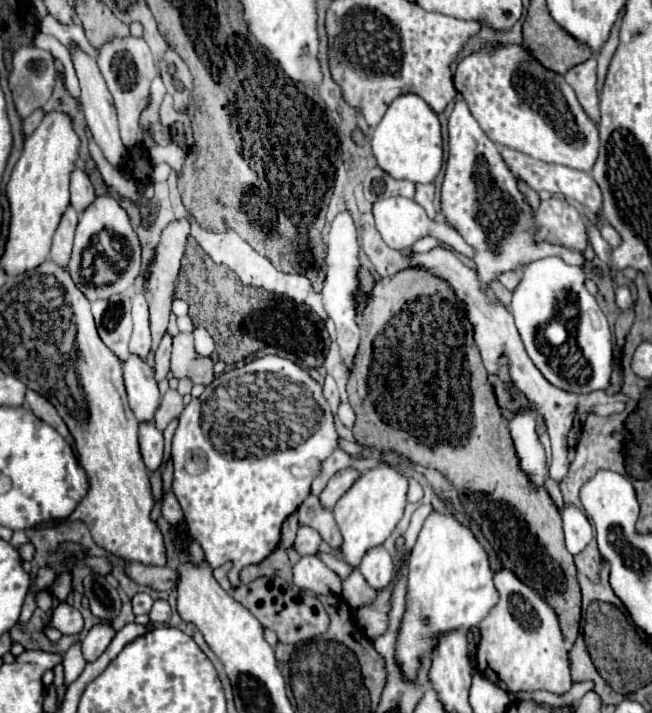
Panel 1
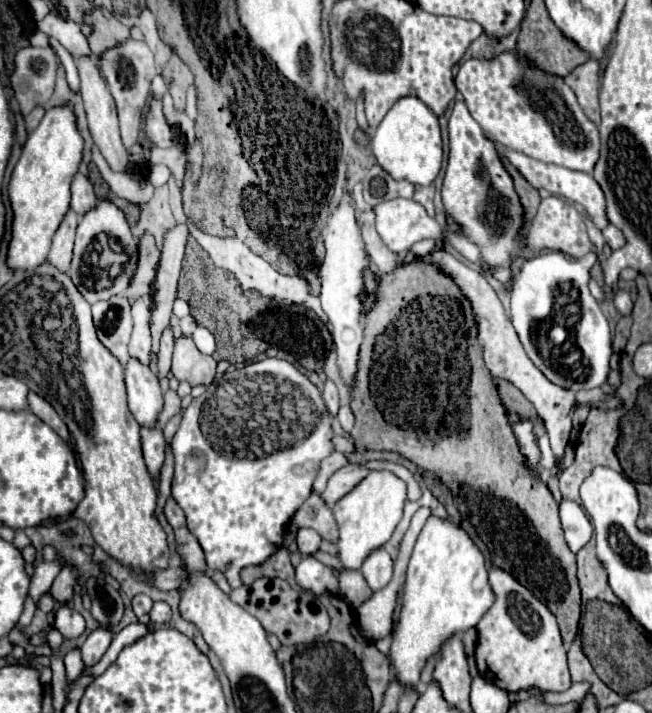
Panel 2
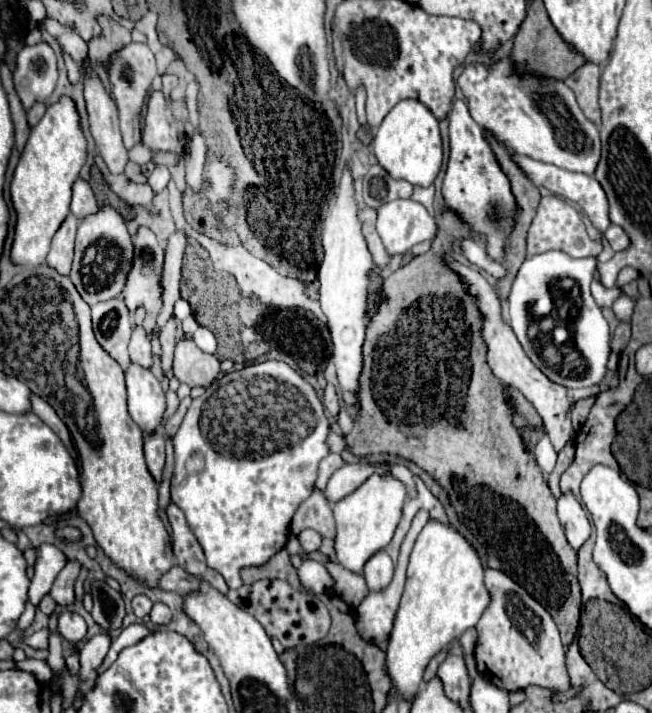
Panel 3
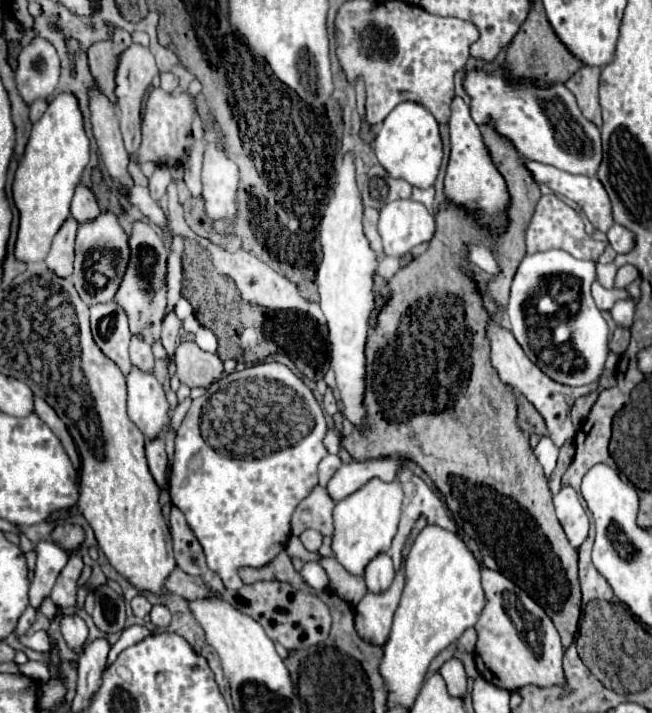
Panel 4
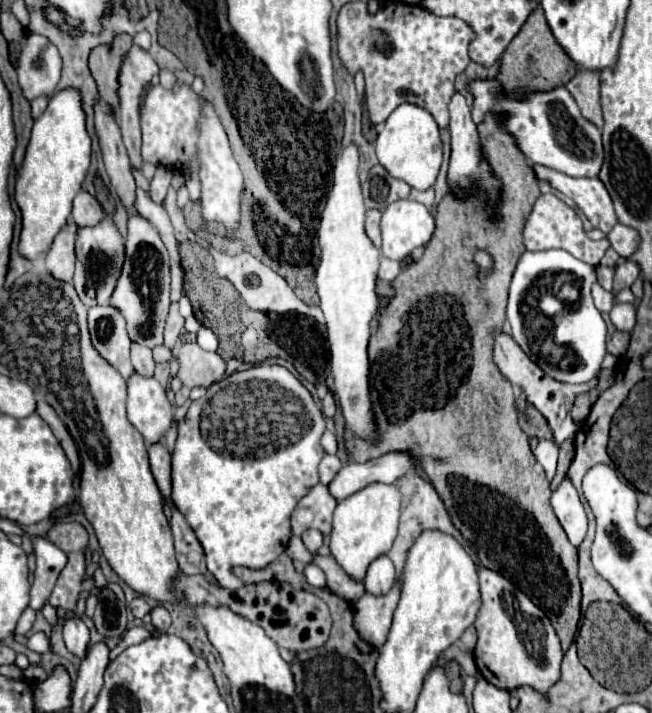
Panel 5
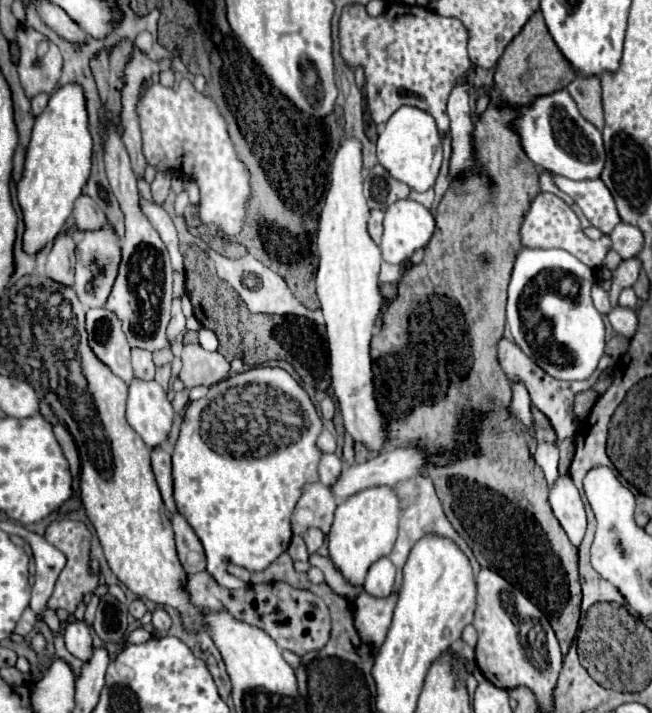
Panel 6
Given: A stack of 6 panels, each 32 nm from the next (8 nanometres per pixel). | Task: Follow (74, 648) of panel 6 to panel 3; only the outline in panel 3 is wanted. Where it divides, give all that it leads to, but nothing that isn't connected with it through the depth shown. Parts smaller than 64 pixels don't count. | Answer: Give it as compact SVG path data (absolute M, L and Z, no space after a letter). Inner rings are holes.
M62 612L58 620L58 628L62 638L66 638L72 646L76 646L86 638L86 622L76 612Z

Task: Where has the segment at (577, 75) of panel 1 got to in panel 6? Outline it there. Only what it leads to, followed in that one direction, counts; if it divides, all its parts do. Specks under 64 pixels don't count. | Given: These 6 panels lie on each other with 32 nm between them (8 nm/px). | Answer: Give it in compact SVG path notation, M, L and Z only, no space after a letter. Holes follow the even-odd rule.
M576 76L572 84L568 84L568 92L578 104L580 114L592 122L598 130L604 128L604 110L602 110L602 88L598 78L582 78Z

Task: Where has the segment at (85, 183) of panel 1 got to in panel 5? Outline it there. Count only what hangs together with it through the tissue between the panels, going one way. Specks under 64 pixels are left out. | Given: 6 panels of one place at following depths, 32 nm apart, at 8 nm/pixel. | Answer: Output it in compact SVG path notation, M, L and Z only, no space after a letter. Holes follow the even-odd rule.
M80 190L80 194L74 198L74 208L72 208L72 218L78 224L78 228L86 228L86 226L96 226L98 222L104 220L104 210L98 204L98 200L94 196L90 196L88 192Z

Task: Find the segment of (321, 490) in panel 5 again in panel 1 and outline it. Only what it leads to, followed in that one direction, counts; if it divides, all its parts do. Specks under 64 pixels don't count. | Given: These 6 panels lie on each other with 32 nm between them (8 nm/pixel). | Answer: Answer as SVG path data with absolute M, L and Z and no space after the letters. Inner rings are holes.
M310 494L302 506L298 508L298 524L300 526L310 526L318 530L322 540L326 540L330 546L338 548L340 546L340 530L338 524L334 522L334 516L330 510L326 510L320 502L318 496Z

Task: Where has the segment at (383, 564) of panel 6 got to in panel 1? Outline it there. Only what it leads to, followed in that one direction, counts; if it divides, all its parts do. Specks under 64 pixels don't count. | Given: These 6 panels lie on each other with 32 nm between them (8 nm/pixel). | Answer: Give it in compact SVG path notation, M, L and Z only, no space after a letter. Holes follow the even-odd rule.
M384 546L370 548L368 556L364 556L364 560L362 560L362 564L360 564L358 570L362 572L362 576L366 578L366 582L374 590L382 590L392 580L394 562L392 562L392 556L384 550Z

